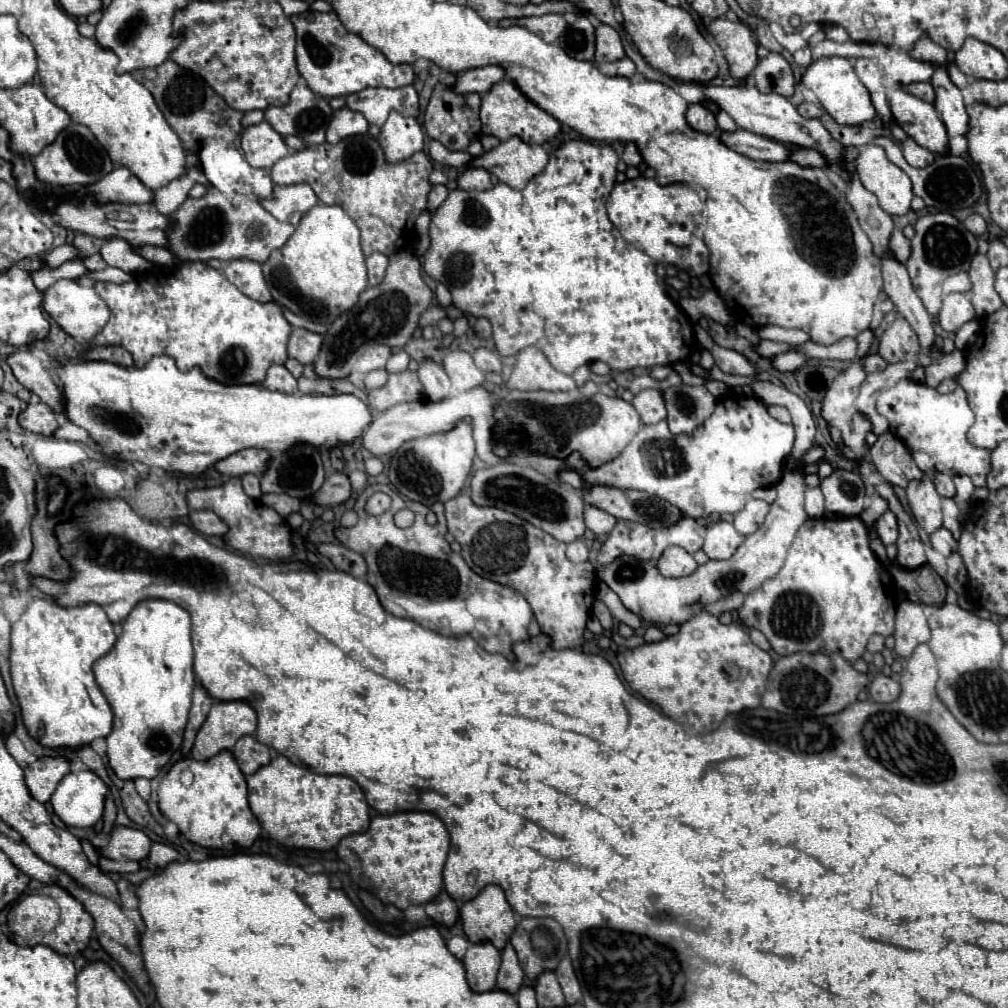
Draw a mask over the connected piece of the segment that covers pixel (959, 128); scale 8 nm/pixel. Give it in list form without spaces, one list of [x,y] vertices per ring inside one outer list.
[[[953,53],[947,55],[947,63],[935,69],[935,75],[931,77],[931,85],[935,89],[935,111],[943,119],[947,131],[951,137],[965,135],[967,133],[967,113],[963,105],[961,91],[955,87],[955,83],[949,79],[947,65],[953,61]]]

